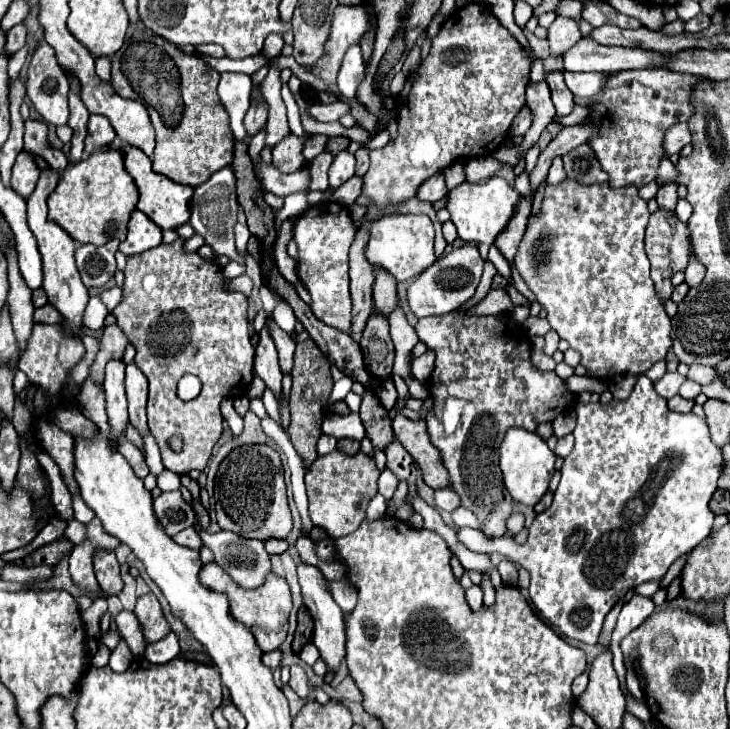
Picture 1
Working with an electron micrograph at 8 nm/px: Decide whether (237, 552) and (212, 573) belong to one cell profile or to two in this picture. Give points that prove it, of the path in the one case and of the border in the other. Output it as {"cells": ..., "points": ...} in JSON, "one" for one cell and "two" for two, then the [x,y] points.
{"cells":"two","points":[[214,560],[223,569],[226,569],[231,579],[243,589],[256,589],[259,585],[263,584],[264,578],[272,572]]}

